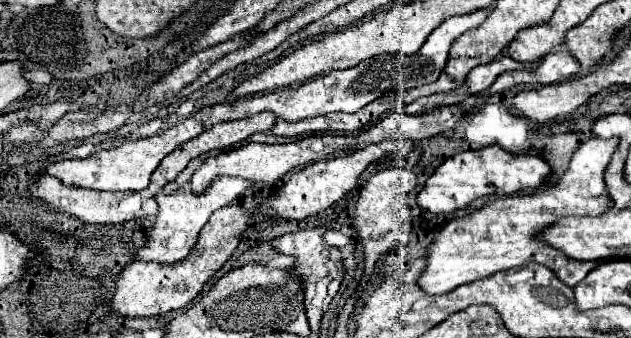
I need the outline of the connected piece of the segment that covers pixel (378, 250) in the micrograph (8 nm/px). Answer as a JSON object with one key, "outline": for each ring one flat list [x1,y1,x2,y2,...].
{"outline":[[385,168,373,174,365,186,359,190,359,198,355,202,355,216,353,216,353,230,357,232,357,238,363,248,365,256,365,282,373,274,373,264,379,254,389,252,397,244,407,244,407,238,411,234,411,210,407,206,407,192,413,190,417,182,417,176,405,168]]}

